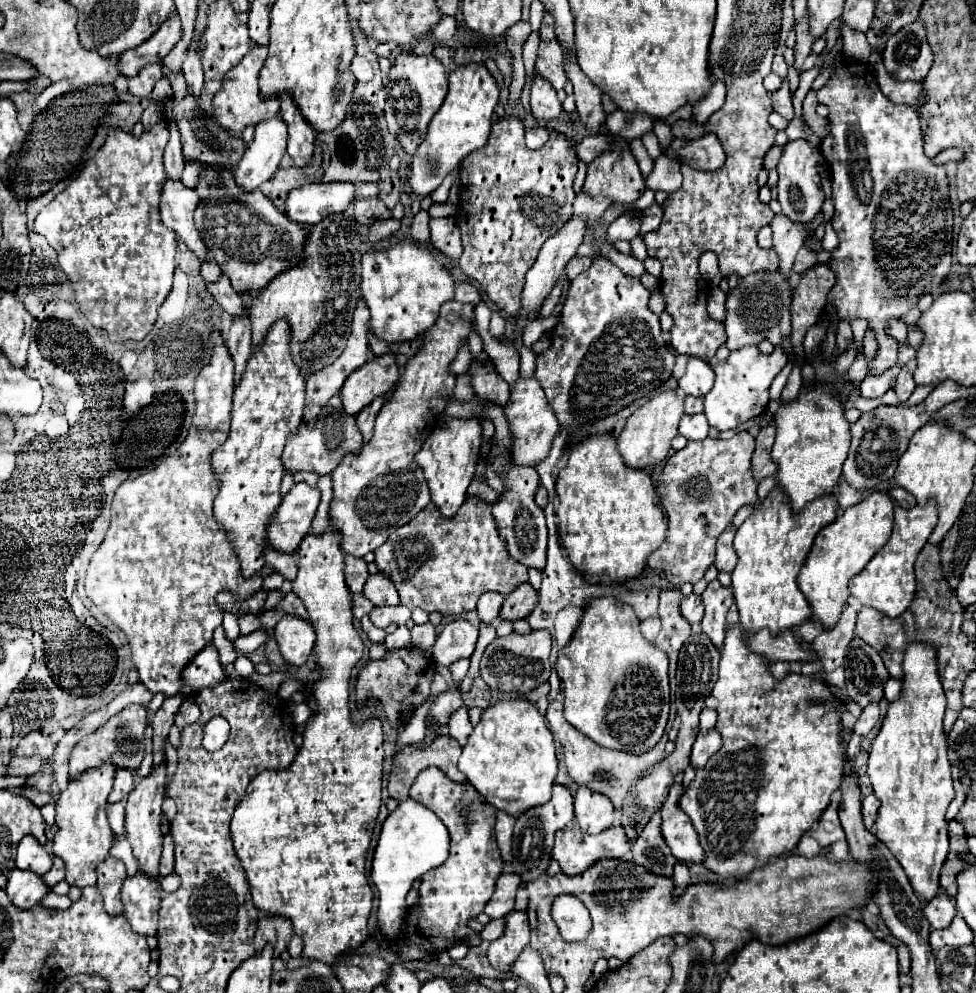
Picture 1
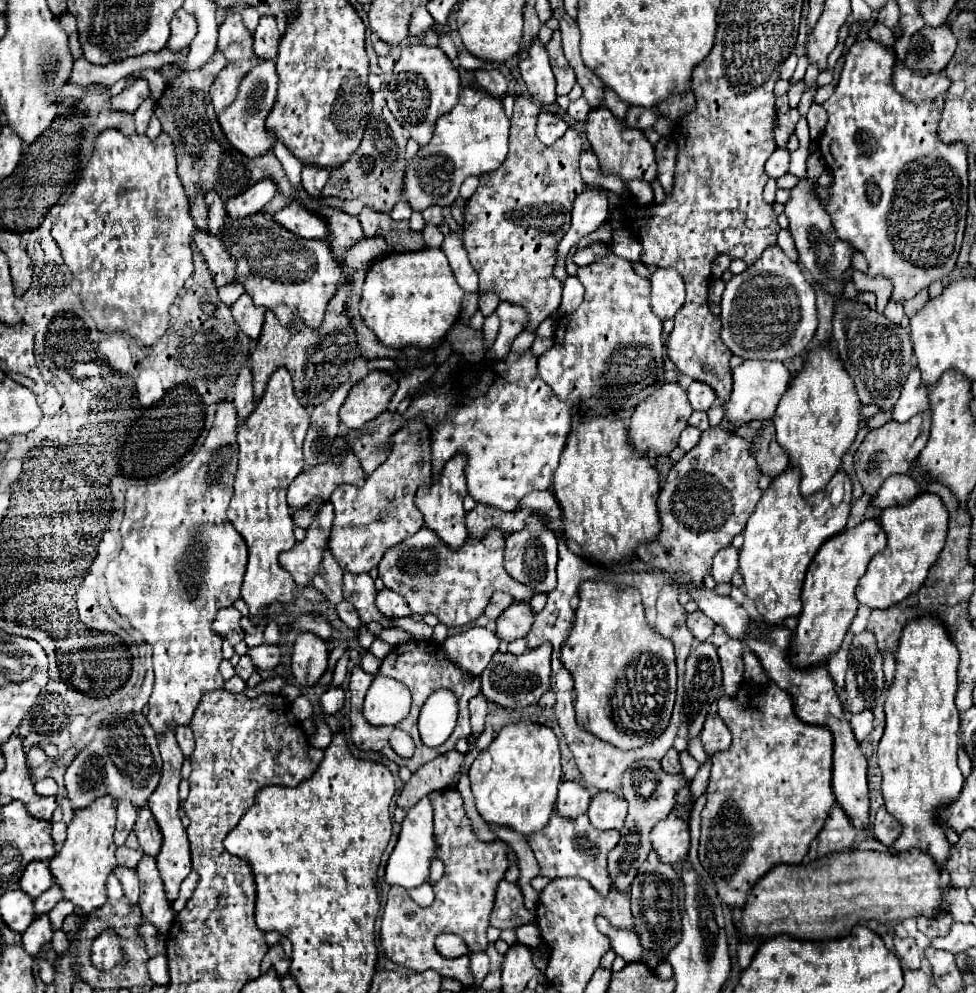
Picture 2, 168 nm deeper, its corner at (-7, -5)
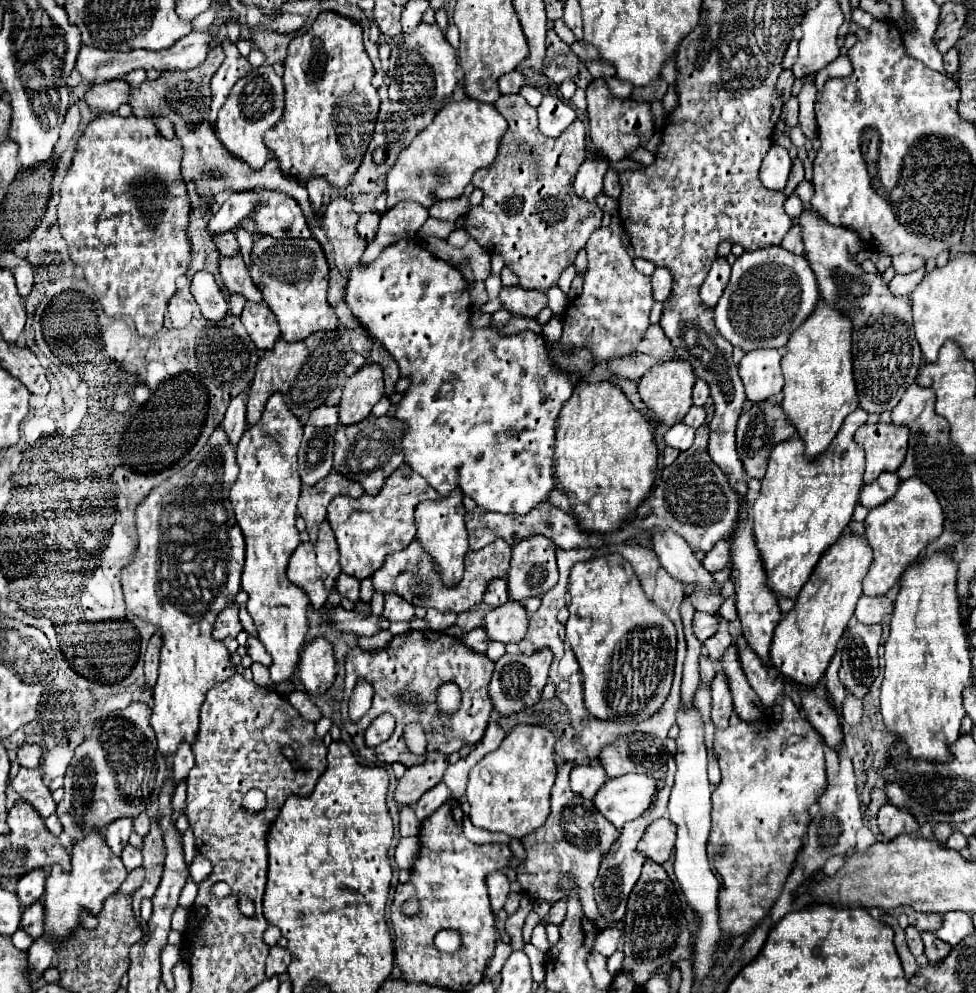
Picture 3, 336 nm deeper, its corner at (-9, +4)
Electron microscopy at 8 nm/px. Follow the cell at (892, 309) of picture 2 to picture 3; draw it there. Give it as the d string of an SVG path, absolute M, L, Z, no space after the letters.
M919 268L917 272L913 274L907 274L907 276L895 276L891 282L889 282L889 288L895 296L907 296L915 290L915 286L919 284L919 278L923 278L923 268Z

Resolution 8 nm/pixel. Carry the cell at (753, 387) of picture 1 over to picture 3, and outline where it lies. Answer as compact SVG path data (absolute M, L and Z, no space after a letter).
M753 350L739 362L739 376L745 384L745 396L749 402L759 404L783 388L781 376L781 352L779 350Z

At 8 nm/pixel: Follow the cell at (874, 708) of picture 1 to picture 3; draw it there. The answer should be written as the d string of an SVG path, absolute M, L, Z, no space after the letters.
M849 694L847 700L845 700L843 706L841 706L841 716L843 716L843 720L845 720L849 726L859 724L861 718L863 718L863 702Z

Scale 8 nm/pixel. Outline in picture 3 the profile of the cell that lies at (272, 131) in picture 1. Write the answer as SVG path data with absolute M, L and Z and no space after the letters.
M243 190L243 192L233 192L225 204L211 216L207 230L211 234L227 232L233 230L241 224L243 218L247 218L253 210L255 204L259 204L259 190Z

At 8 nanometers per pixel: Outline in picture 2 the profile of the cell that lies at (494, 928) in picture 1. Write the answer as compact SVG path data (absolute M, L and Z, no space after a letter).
M523 925L517 929L519 943L525 943L529 947L539 947L541 945L541 933L537 933L537 925Z

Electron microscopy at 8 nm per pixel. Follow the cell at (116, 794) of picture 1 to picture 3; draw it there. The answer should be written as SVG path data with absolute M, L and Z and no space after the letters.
M129 816L119 818L119 820L115 820L113 824L109 824L109 826L105 828L103 834L105 834L107 846L111 848L113 854L117 854L117 856L121 854L121 850L123 850L123 846L127 844L131 832L133 832L133 818L129 818Z

